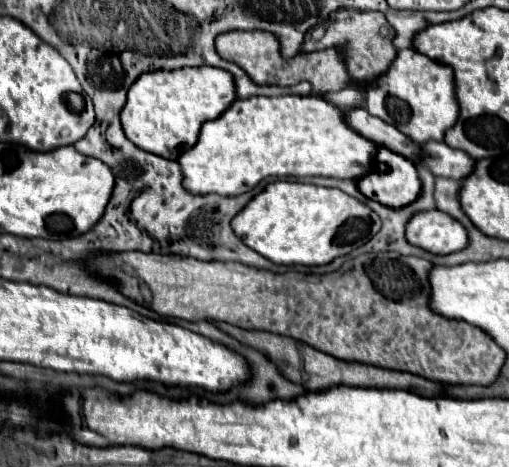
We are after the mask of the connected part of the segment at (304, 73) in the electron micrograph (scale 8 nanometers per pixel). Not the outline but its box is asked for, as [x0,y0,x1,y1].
[217,30,351,94]

